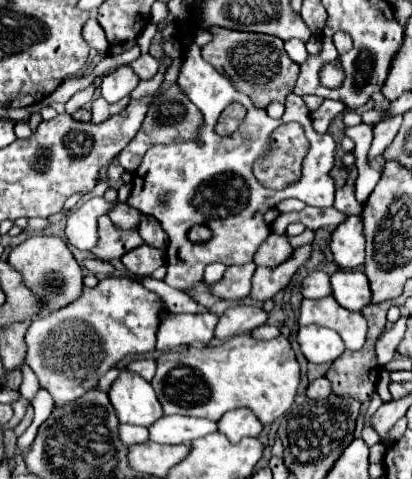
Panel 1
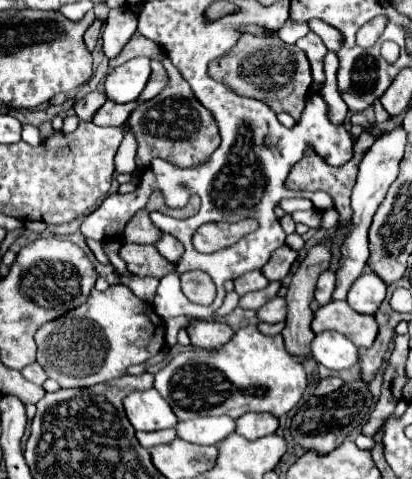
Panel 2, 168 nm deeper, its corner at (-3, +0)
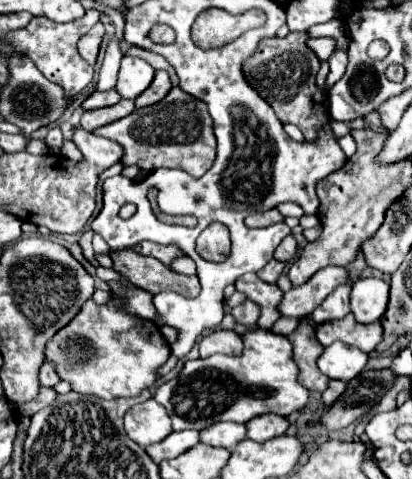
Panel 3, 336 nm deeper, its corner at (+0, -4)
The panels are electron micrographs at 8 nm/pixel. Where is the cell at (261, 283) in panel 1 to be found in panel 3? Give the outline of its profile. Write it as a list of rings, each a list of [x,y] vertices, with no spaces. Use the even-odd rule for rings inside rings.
[[[246,300],[246,302],[242,302],[240,306],[232,308],[230,314],[234,316],[234,320],[236,320],[238,324],[242,324],[242,326],[246,326],[246,328],[254,328],[256,322],[258,322],[258,316],[260,316],[260,308],[258,308],[258,304],[254,304],[252,300]]]

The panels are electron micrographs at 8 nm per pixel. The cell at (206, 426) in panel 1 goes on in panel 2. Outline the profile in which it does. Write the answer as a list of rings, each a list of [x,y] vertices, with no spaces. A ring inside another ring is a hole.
[[[199,416],[197,420],[185,420],[175,426],[177,438],[193,444],[219,444],[235,430],[235,420],[229,416]]]

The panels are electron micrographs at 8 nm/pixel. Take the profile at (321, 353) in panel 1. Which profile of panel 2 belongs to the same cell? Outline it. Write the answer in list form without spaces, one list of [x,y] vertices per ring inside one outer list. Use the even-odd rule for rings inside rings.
[[[319,332],[311,342],[313,358],[331,370],[351,368],[357,364],[357,346],[339,332]]]

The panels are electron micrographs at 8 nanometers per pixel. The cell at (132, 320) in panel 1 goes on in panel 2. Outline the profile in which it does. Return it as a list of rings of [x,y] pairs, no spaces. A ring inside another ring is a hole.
[[[125,284],[109,286],[105,292],[91,290],[85,304],[67,312],[59,320],[51,320],[37,330],[37,362],[61,388],[87,388],[125,374],[127,366],[143,364],[153,358],[165,344],[165,322],[153,312],[153,306],[137,298]]]

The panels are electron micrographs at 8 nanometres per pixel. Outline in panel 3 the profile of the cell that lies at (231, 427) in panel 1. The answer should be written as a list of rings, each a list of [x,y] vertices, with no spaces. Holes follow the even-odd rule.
[[[258,416],[250,420],[248,426],[248,438],[254,442],[266,442],[270,438],[276,438],[284,434],[290,426],[290,422],[282,416]]]

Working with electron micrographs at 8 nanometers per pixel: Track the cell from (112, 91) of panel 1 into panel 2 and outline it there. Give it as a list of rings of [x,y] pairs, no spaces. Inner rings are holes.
[[[133,58],[107,74],[105,94],[113,102],[131,102],[137,100],[143,92],[147,78],[151,74],[149,58]]]

